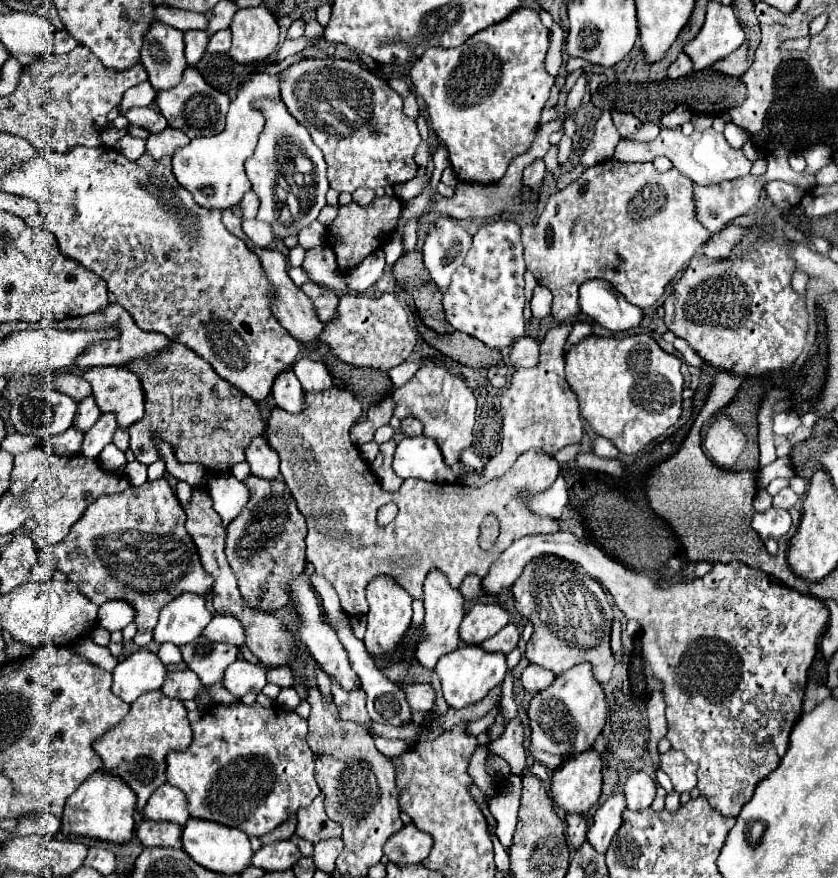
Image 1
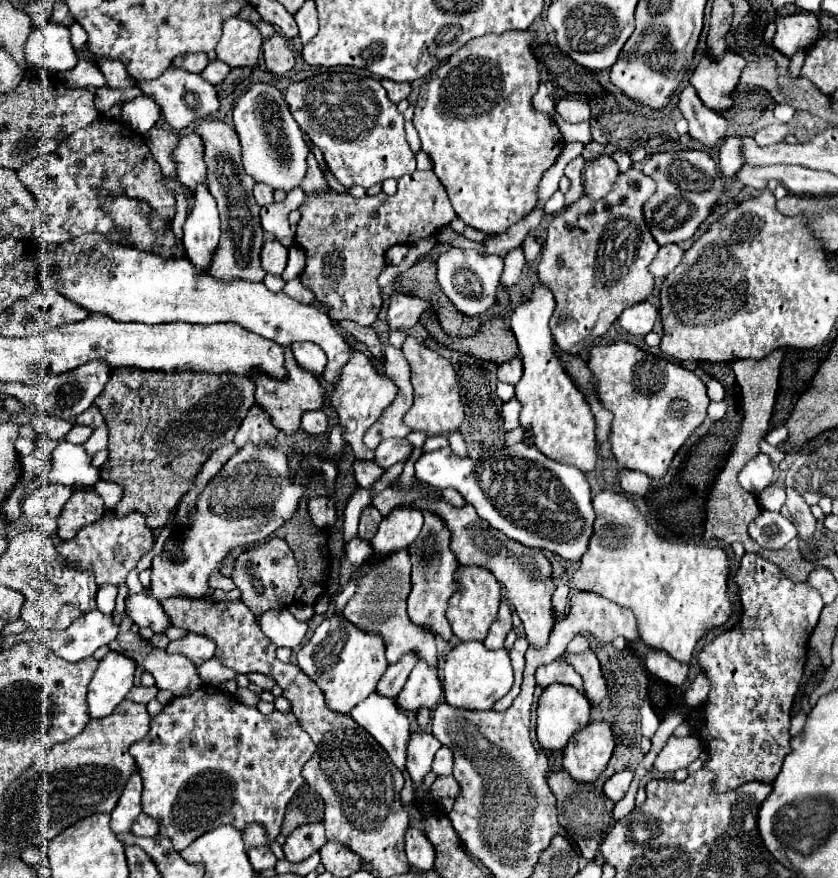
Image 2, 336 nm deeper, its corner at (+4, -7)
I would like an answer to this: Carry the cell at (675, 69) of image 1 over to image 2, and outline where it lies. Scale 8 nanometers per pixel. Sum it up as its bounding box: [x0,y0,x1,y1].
[679,84,729,148]

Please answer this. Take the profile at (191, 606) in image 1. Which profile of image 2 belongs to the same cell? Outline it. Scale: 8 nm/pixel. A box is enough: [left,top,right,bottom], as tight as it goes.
[151,444,307,604]

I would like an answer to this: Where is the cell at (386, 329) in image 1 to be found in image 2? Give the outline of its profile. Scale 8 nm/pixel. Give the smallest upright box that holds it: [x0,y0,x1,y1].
[387,294,429,330]

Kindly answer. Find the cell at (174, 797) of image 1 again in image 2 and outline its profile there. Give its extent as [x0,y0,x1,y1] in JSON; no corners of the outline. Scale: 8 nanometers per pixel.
[131,814,159,836]

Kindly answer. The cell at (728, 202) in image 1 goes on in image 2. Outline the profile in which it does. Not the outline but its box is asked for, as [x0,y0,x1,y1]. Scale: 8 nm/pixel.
[643,150,727,244]

